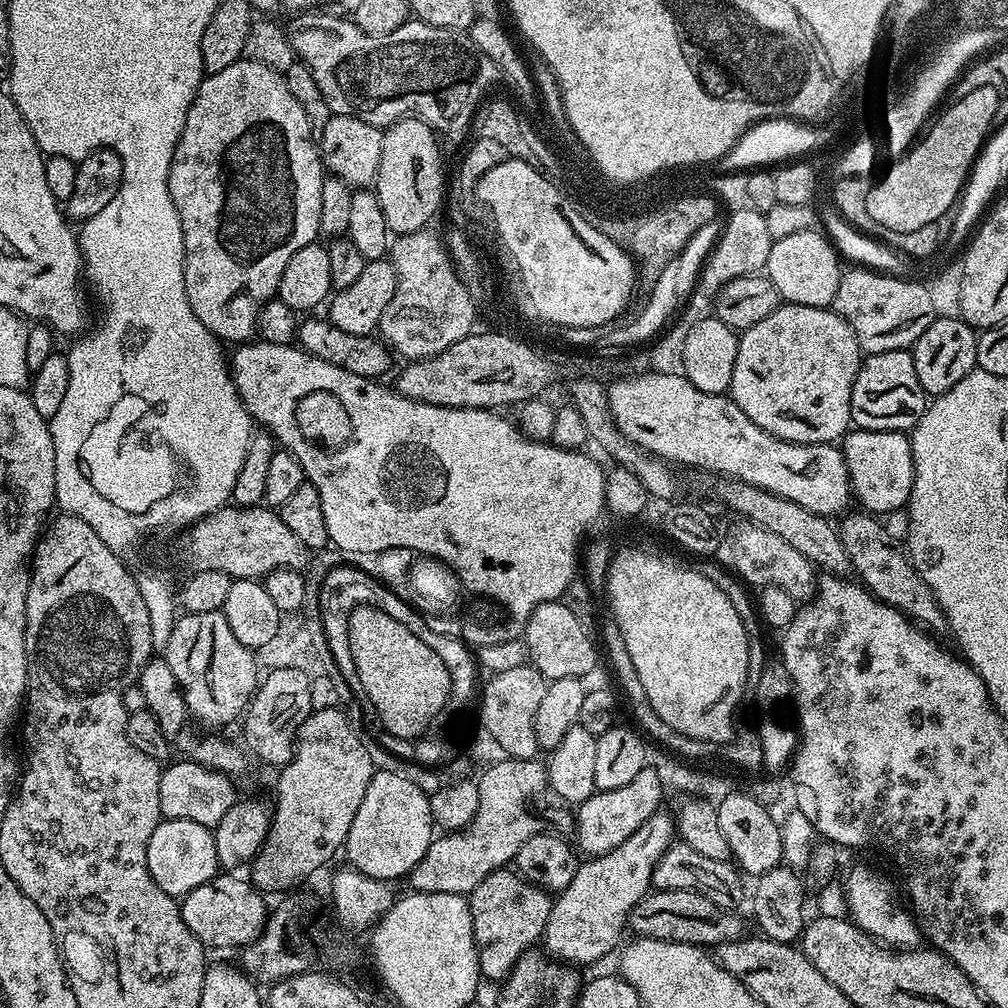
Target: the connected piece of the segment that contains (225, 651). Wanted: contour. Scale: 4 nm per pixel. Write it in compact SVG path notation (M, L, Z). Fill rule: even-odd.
M223 611L211 612L210 614L181 615L179 619L177 619L174 627L172 627L172 633L168 639L168 646L166 649L166 659L168 665L170 666L170 670L174 670L174 678L180 684L180 691L184 693L184 701L186 702L189 713L191 713L195 719L197 716L197 718L200 719L202 723L209 724L209 726L212 727L209 729L220 730L220 727L222 727L223 724L228 724L231 722L231 720L236 719L236 721L239 721L241 717L245 715L248 703L252 701L252 696L255 694L258 687L258 675L256 676L256 672L258 673L257 660L253 649L242 646L242 642L238 642L238 638L234 638L234 630L230 630L230 622L226 622Z

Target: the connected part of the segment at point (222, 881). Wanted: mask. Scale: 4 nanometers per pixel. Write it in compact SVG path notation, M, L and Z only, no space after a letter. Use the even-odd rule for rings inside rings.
M218 874L210 882L198 886L198 890L190 890L190 894L179 901L180 913L186 926L209 949L239 950L263 933L265 897L245 877L244 880L240 874Z

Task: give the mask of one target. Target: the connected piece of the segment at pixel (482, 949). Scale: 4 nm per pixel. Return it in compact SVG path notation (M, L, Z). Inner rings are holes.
M503 867L483 878L467 897L467 902L481 977L485 981L503 982L508 979L518 958L535 945L532 944L535 940L537 943L543 937L553 897L545 889L524 879L519 872Z

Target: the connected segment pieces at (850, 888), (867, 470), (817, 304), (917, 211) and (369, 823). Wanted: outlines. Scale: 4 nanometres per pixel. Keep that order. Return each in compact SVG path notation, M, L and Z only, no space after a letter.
M856 864L849 870L848 877L843 878L842 885L847 896L847 915L867 936L897 950L912 950L919 945L916 944L922 940L919 924L913 913L896 901L895 886L878 869L868 864Z
M856 428L843 437L842 451L848 464L851 495L863 511L869 514L896 512L907 505L914 482L914 466L912 441L905 433Z
M813 230L772 241L766 275L774 282L781 301L815 308L828 308L831 305L842 275L842 260L831 239L818 233Z
M976 92L953 99L950 104L944 113L941 111L935 117L936 125L919 137L920 144L919 140L913 143L862 200L864 211L874 222L882 222L890 230L913 232L930 226L930 222L945 219L953 211L973 164L997 123L996 111L1000 112L1002 107L991 95Z
M373 771L362 806L358 806L350 826L347 863L375 880L393 882L399 876L407 877L434 839L432 828L432 802L427 791L424 793L400 772Z

